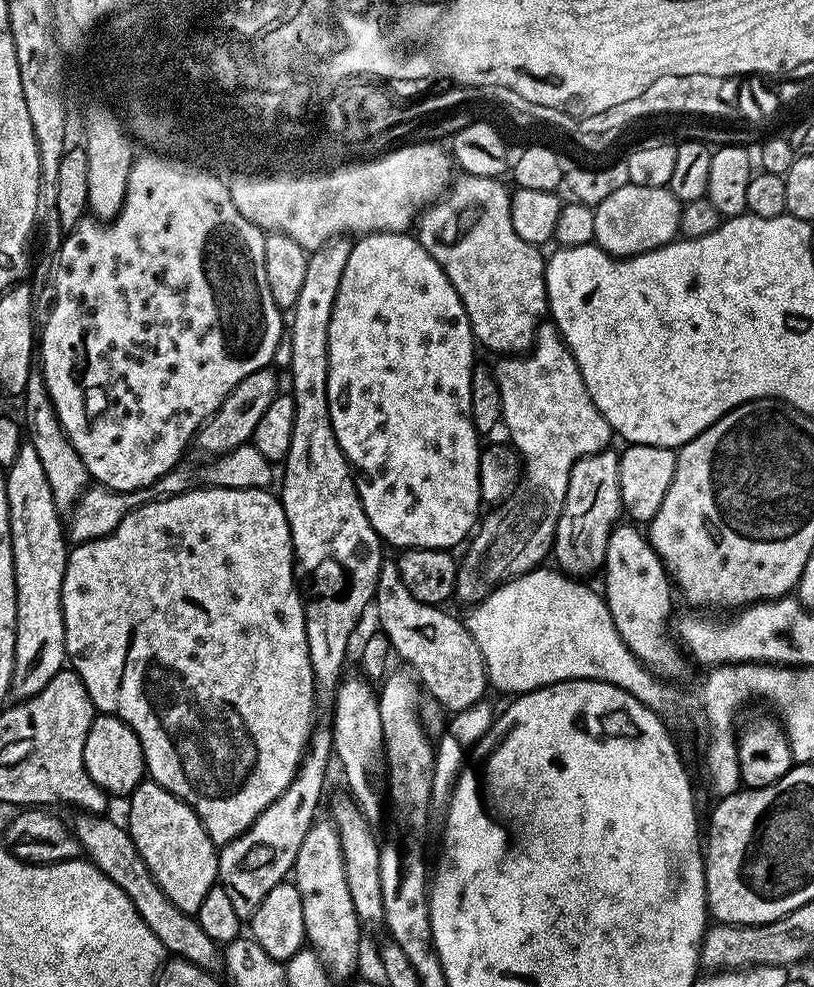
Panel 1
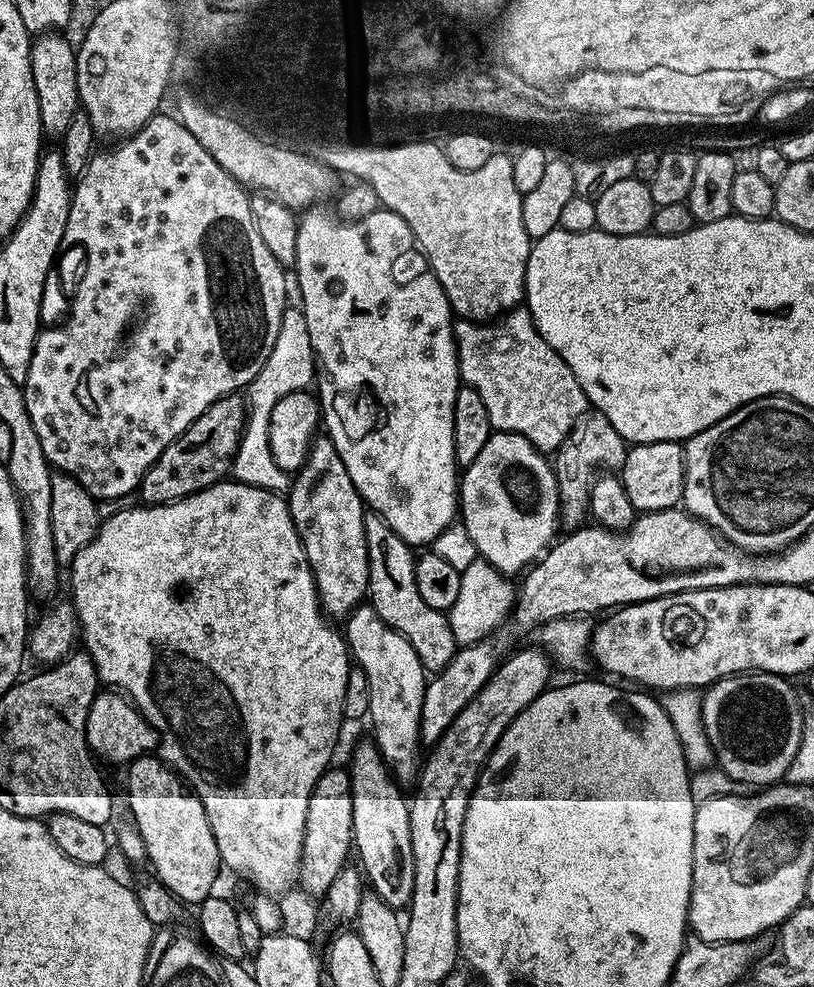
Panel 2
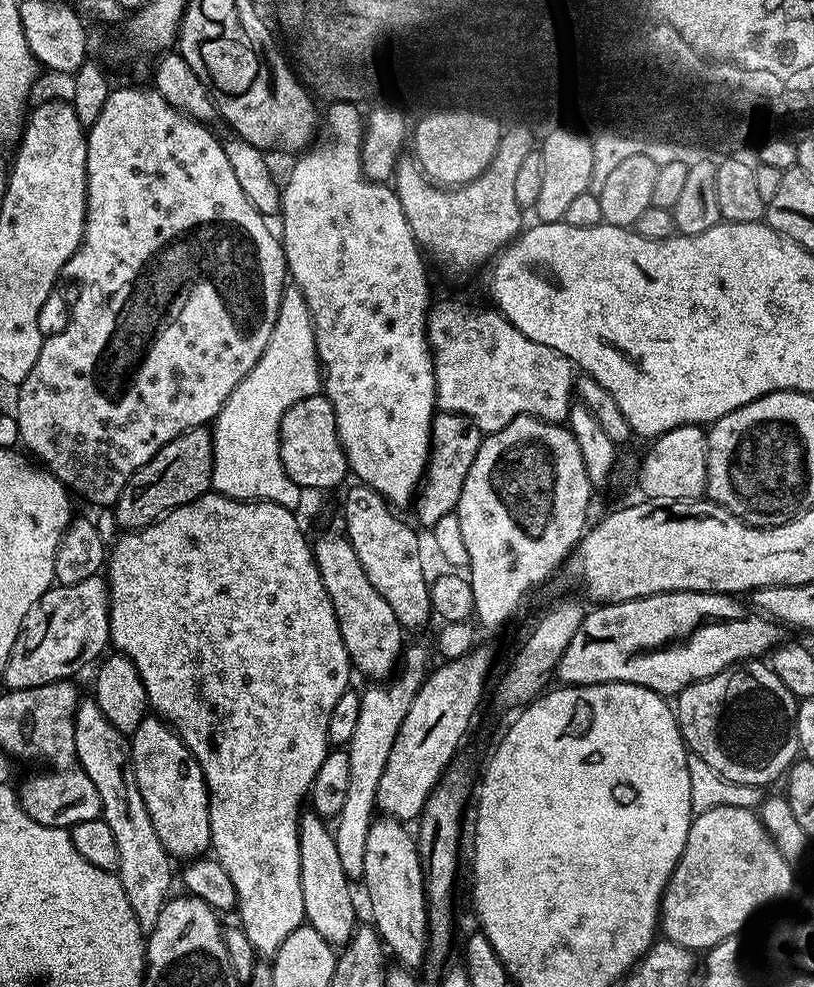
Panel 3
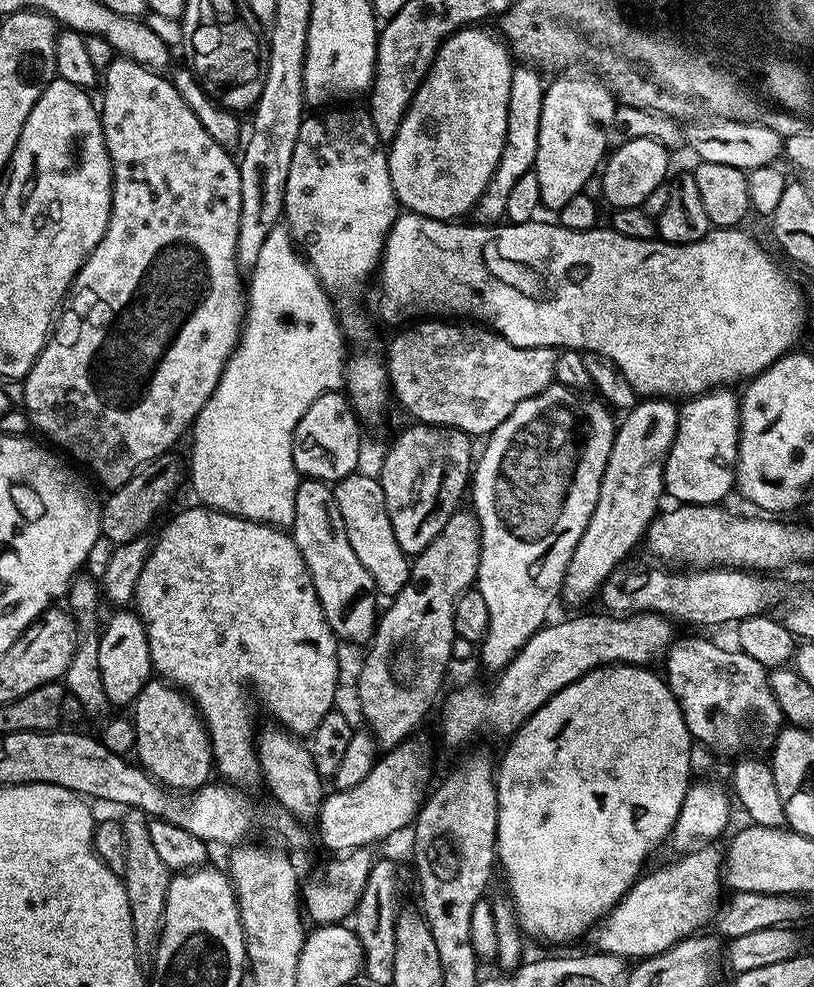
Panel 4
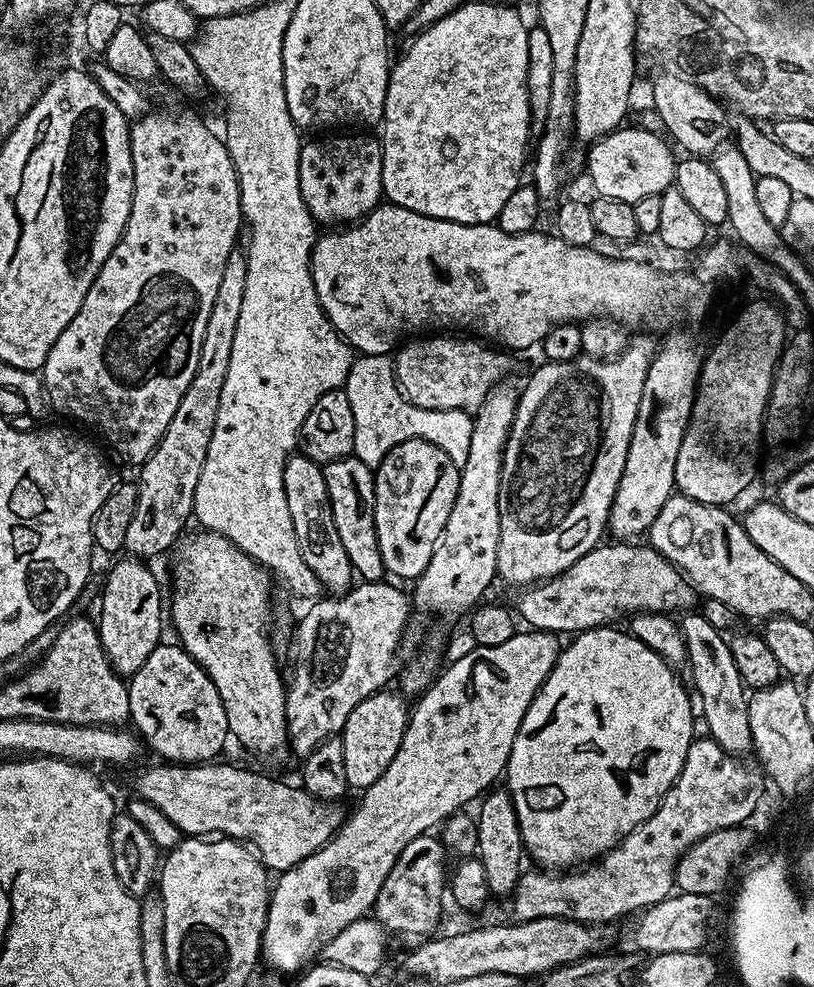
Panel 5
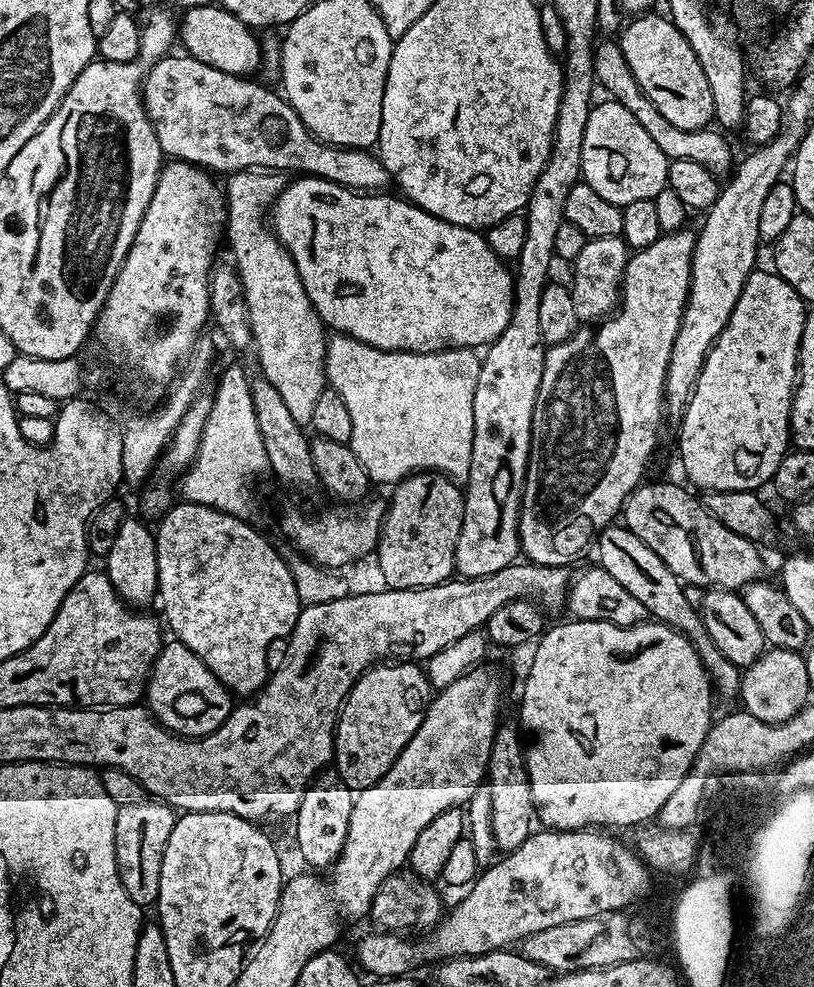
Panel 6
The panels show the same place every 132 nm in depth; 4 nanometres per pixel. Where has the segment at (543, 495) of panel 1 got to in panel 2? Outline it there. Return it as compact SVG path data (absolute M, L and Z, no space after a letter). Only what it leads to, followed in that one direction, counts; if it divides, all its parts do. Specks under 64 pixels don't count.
M528 307L514 308L495 322L457 319L454 327L460 379L467 387L478 390L493 429L522 434L539 452L555 453L572 433L577 420L589 411L590 405L582 386L578 386L578 378L574 378L574 370L570 370L564 359L544 341L542 334L538 334Z

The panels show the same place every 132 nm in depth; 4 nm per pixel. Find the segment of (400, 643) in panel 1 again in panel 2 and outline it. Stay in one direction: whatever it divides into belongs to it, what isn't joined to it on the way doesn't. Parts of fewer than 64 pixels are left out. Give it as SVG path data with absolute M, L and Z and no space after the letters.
M375 514L364 517L366 530L366 550L368 551L368 594L372 609L398 634L402 634L414 646L422 666L429 673L435 674L443 670L455 658L458 649L454 634L450 630L450 622L445 613L434 610L422 602L422 594L418 594L418 586L414 582L416 556L413 549L384 519Z

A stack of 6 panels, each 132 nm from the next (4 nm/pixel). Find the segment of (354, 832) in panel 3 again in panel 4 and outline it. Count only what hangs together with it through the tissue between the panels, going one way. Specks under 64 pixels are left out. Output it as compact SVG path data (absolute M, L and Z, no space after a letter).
M458 510L446 522L446 526L426 546L426 550L415 553L408 569L408 581L398 595L391 597L388 609L379 613L376 630L367 645L368 653L360 664L360 677L356 680L356 696L360 699L360 712L364 715L367 731L381 749L397 748L413 735L412 732L428 716L432 703L441 695L444 675L448 663L454 660L452 643L458 637L454 630L454 602L463 592L469 591L476 583L478 562L480 561L480 527L476 513L471 510Z

